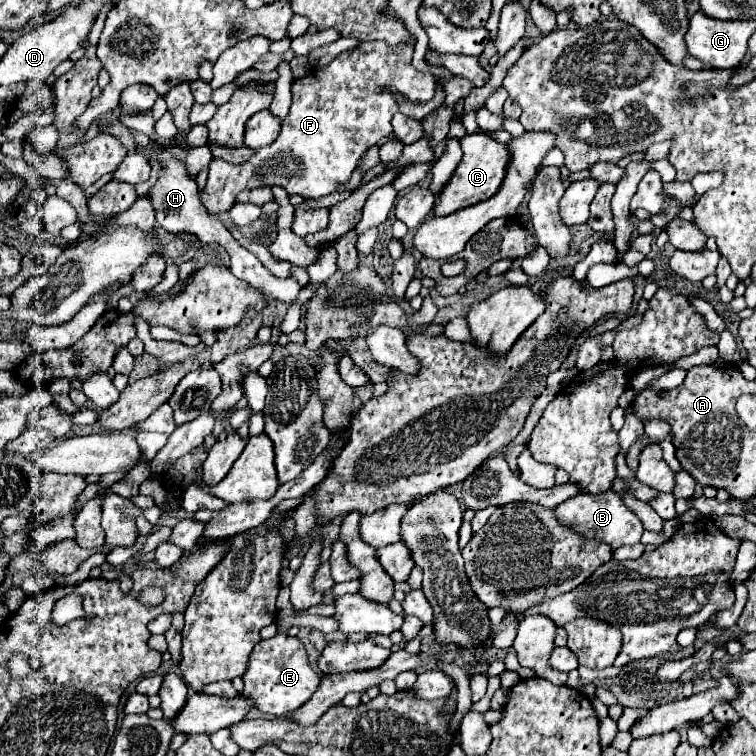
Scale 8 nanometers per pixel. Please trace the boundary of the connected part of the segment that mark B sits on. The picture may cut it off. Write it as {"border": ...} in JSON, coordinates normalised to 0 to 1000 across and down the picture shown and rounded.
{"border":[[[810,647],[788,657],[778,657],[778,652],[765,652],[762,657],[754,657],[733,671],[733,684],[741,694],[749,694],[759,705],[770,708],[775,716],[799,716],[810,724],[810,729],[823,721],[844,718],[852,702],[847,687],[836,676],[831,676],[831,671],[823,665],[823,657]]]}

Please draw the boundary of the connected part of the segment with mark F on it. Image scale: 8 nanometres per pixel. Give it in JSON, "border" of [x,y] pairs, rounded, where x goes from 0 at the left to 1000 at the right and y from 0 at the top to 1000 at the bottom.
{"border":[[[548,49],[526,60],[513,60],[511,54],[479,54],[471,65],[450,70],[437,86],[426,91],[410,91],[402,104],[389,107],[386,110],[386,142],[384,142],[381,155],[373,160],[373,173],[362,189],[336,197],[336,205],[320,218],[307,218],[296,210],[280,210],[278,224],[275,224],[272,247],[262,253],[262,261],[270,276],[278,284],[294,284],[312,269],[312,261],[320,253],[339,250],[347,245],[354,245],[354,247],[370,245],[384,258],[399,258],[405,263],[421,263],[421,261],[429,261],[444,253],[450,242],[458,242],[463,237],[466,226],[474,218],[476,205],[487,200],[492,192],[497,192],[505,181],[513,181],[519,176],[516,160],[519,160],[519,152],[526,147],[526,139],[516,118],[529,120],[548,136],[563,136],[574,128],[577,102],[569,97],[550,94],[542,86],[548,60],[550,60]]]}

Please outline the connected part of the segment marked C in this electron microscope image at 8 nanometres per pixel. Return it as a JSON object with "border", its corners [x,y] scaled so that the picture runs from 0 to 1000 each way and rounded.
{"border":[[[624,176],[608,184],[608,194],[614,200],[611,213],[606,216],[603,226],[593,237],[593,242],[585,247],[585,253],[577,261],[577,271],[571,276],[574,284],[595,284],[611,274],[627,271],[632,266],[640,266],[656,255],[661,247],[661,239],[667,237],[667,224],[672,218],[672,197],[664,189],[656,189],[643,176]]]}

